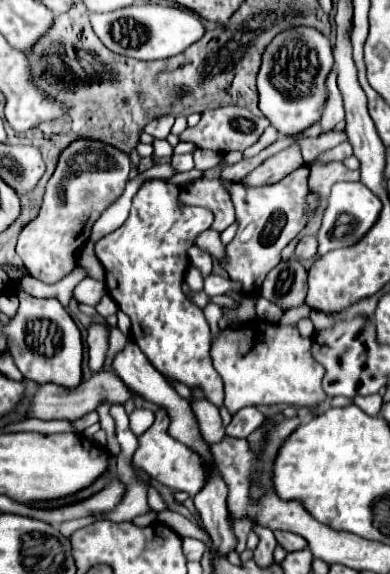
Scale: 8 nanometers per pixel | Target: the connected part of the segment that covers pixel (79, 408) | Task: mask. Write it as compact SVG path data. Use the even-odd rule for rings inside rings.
M97 372L91 380L85 380L77 390L63 390L61 386L53 384L41 384L33 396L31 410L27 412L27 418L39 418L39 420L77 420L85 416L87 412L93 412L103 400L111 404L125 404L133 394L125 390L123 382L113 372Z

